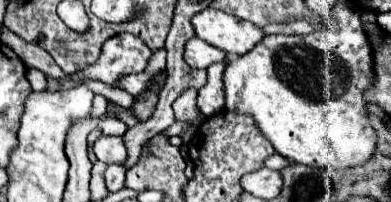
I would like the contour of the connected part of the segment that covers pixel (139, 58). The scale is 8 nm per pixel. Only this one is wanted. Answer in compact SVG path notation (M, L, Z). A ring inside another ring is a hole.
M120 33L104 43L102 55L92 67L78 71L74 77L100 79L108 85L114 85L120 75L142 73L150 57L152 57L152 49L146 43L142 43L138 35Z

